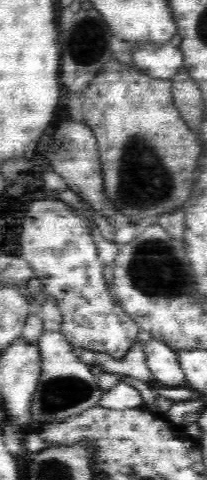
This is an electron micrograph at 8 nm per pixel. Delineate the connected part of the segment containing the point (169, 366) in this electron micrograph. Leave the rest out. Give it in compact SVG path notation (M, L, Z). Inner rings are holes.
M152 338L143 343L143 351L156 381L161 381L165 386L186 385L186 377L178 362L177 349Z

